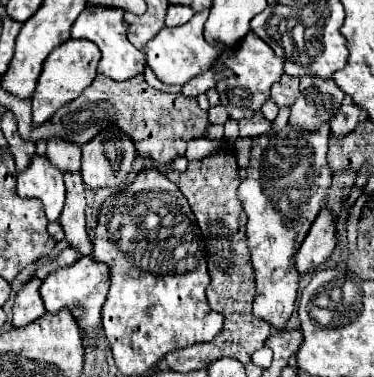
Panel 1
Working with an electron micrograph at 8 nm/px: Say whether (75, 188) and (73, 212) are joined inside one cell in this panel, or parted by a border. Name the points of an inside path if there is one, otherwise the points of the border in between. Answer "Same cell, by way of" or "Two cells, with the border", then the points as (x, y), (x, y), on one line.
Same cell, by way of (73, 200)

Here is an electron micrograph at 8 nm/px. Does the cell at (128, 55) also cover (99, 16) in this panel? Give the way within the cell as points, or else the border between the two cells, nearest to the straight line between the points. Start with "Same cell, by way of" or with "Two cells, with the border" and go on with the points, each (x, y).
Same cell, by way of (131, 53), (120, 46)

